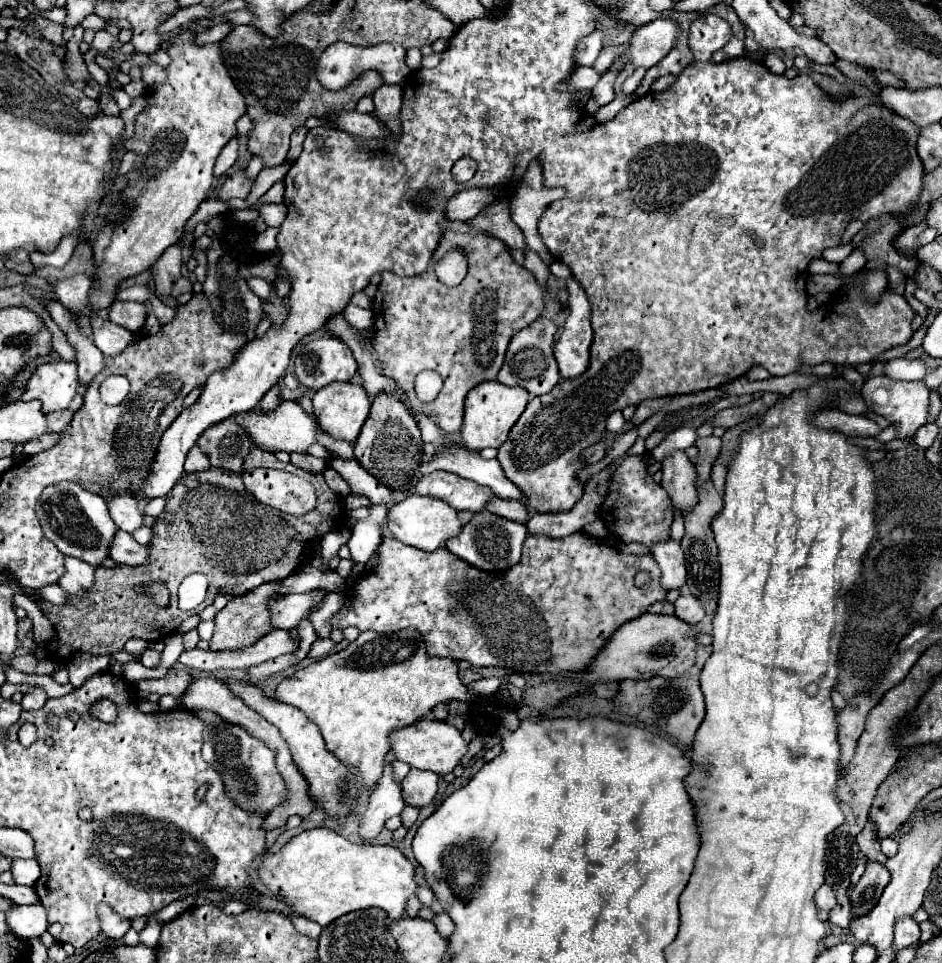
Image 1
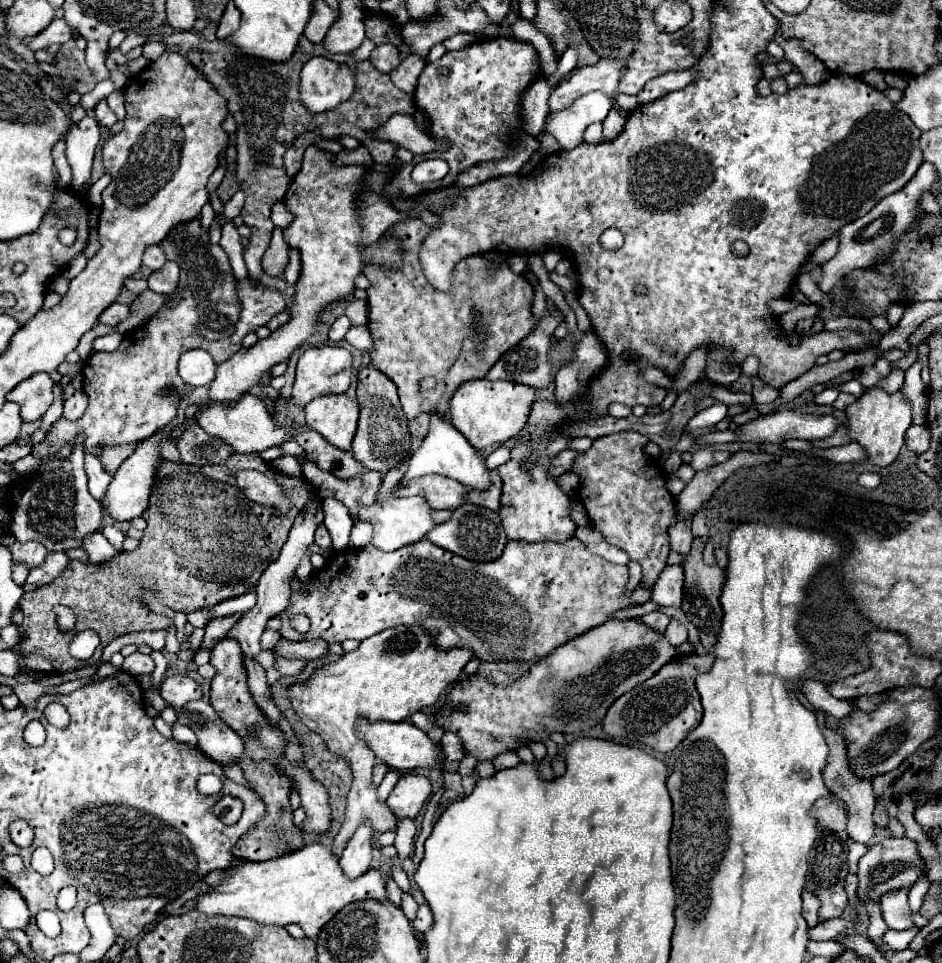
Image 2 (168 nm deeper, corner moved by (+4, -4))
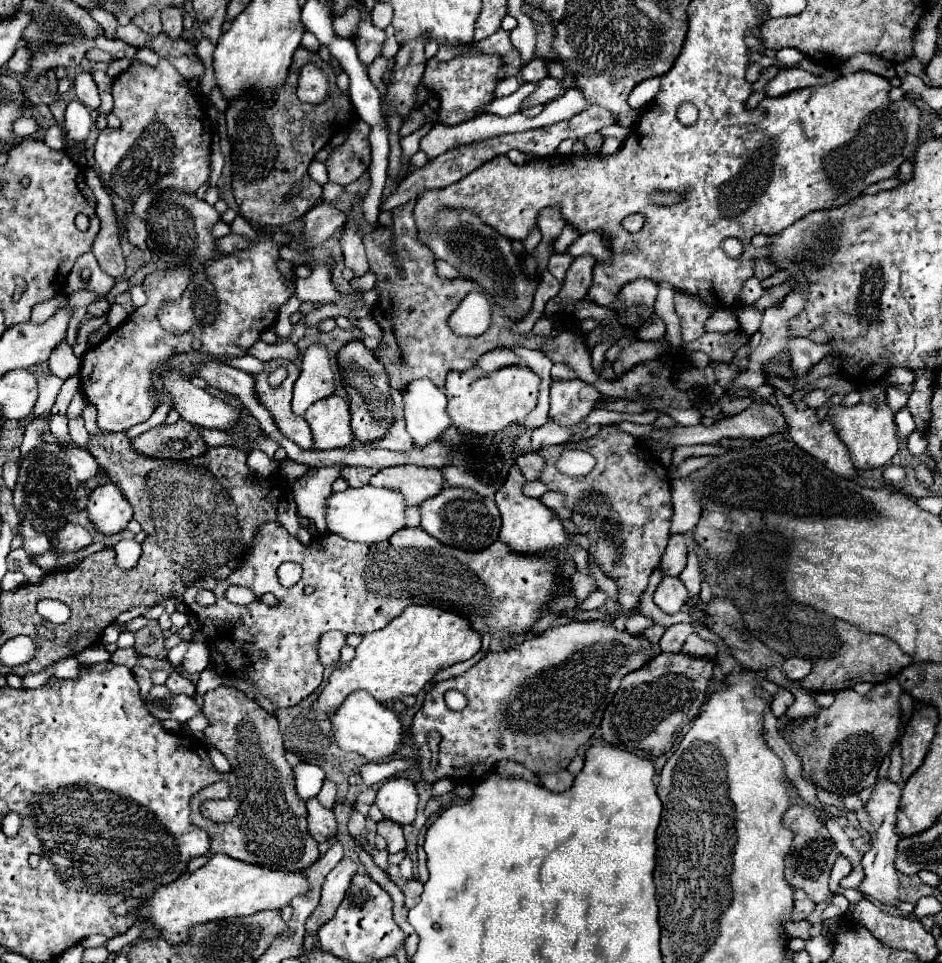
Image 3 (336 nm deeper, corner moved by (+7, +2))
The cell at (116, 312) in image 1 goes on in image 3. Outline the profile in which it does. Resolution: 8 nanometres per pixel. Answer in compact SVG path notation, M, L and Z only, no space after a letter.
M98 299L88 305L88 315L92 315L92 317L102 317L108 311L110 311L110 303L106 299Z

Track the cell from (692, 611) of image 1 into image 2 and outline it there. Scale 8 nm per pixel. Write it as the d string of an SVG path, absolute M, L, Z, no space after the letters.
M671 619L671 623L665 629L665 637L669 637L669 643L679 647L681 643L687 641L687 627L683 623L679 623L677 619Z

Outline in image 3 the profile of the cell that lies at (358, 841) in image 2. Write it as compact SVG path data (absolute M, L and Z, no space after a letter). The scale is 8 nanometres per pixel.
M342 859L338 863L338 867L334 867L324 885L322 885L322 897L320 897L320 903L318 907L312 911L312 915L308 917L306 921L306 933L316 937L318 929L334 917L334 911L338 909L338 905L342 903L344 899L344 893L350 885L350 879L356 875L358 871L358 861L352 861L352 859Z

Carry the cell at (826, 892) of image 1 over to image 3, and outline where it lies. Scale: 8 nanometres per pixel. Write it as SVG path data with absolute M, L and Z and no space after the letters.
M794 889L794 913L792 913L794 921L806 919L814 911L814 907L816 905L808 899L808 895L802 889Z

